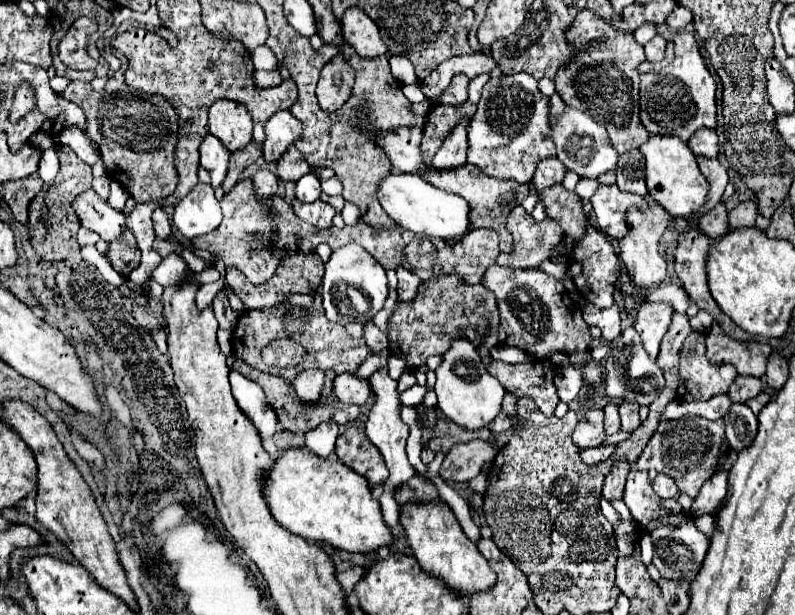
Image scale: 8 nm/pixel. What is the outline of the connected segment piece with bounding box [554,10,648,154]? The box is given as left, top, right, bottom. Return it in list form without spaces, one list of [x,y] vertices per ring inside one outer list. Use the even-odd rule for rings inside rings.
[[[592,10],[578,12],[566,38],[576,46],[584,46],[590,40],[604,40],[604,44],[600,48],[582,52],[562,72],[558,72],[554,78],[556,92],[564,98],[566,106],[582,110],[584,114],[590,114],[598,124],[606,126],[612,144],[620,154],[628,152],[630,148],[638,148],[648,138],[648,130],[640,122],[638,106],[638,66],[646,60],[642,46],[636,44],[632,34],[610,30],[610,26]]]

